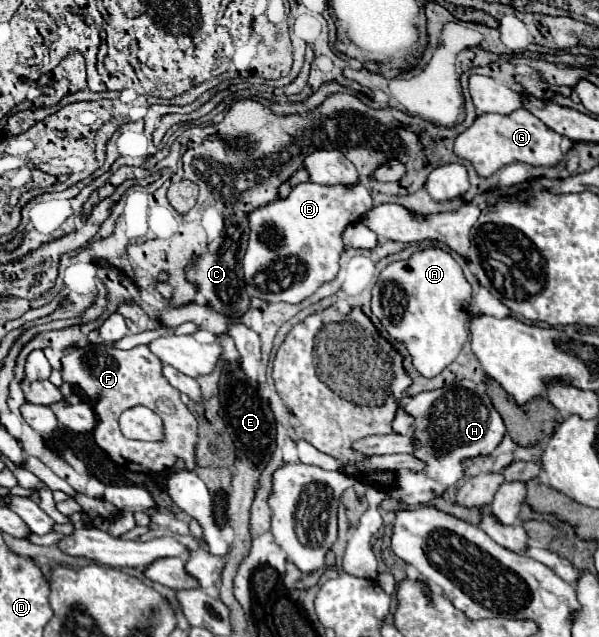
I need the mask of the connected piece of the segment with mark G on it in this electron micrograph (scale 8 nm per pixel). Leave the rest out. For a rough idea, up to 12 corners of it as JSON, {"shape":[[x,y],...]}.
{"shape":[[527,109],[479,115],[455,155],[485,179],[517,161],[555,167],[559,133]]}

